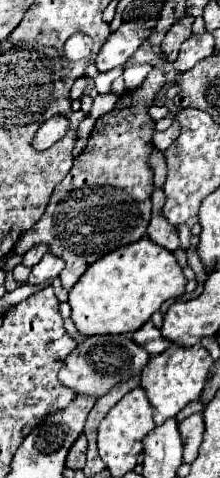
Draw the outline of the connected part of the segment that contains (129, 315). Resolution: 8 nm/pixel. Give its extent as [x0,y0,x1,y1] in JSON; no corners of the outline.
[68,236,186,336]

